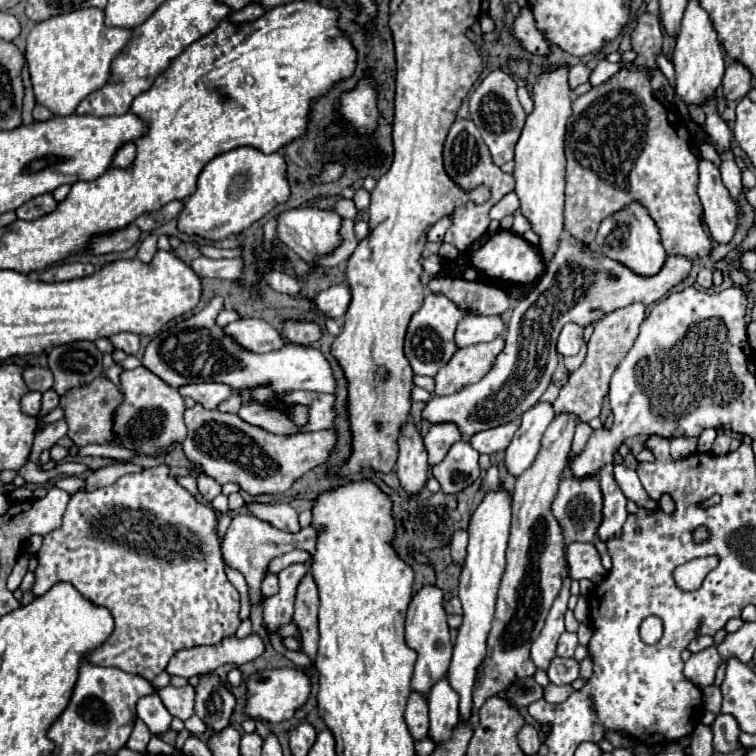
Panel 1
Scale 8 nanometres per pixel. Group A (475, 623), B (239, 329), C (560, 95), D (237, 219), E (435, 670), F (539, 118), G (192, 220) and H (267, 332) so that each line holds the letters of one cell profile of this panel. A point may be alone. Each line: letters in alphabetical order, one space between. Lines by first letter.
A
B H
C F
D G
E

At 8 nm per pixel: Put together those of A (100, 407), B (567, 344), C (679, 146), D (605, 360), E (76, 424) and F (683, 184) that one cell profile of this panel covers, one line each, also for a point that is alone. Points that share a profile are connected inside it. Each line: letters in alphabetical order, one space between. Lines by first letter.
A E
B
C F
D

